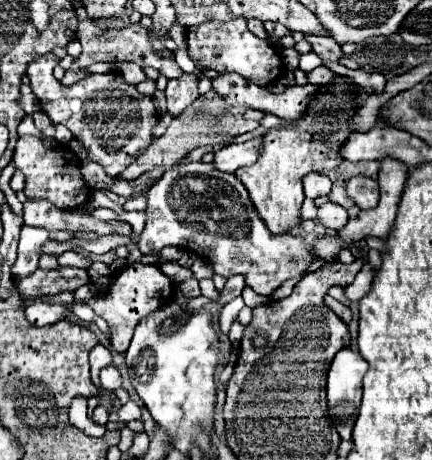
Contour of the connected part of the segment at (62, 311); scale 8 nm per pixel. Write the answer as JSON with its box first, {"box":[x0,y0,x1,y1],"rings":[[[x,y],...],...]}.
{"box":[26,302,72,326],"rings":[[[36,302],[26,308],[26,318],[34,326],[48,326],[54,324],[62,318],[68,318],[72,314],[72,306],[60,306],[60,304],[46,304],[46,302]]]}

